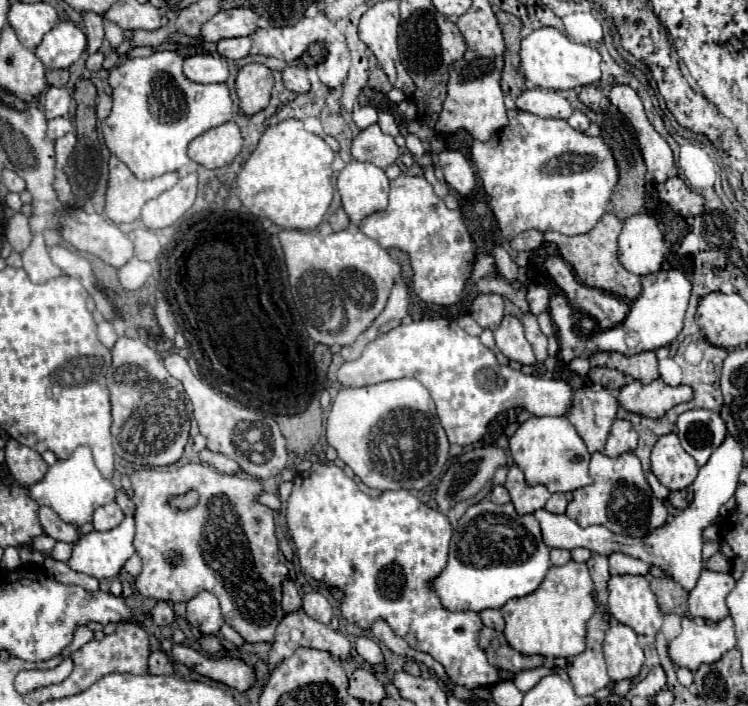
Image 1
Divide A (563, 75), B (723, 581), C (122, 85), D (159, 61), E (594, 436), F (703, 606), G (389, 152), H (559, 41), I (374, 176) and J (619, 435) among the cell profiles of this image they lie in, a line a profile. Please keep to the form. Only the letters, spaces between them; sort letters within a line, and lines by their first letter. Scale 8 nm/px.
A H
B F
C D
E
G
I
J

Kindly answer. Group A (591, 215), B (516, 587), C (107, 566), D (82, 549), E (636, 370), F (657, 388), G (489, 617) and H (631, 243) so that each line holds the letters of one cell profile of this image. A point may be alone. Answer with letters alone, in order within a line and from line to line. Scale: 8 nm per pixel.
A
B
C D
E
F
G
H

